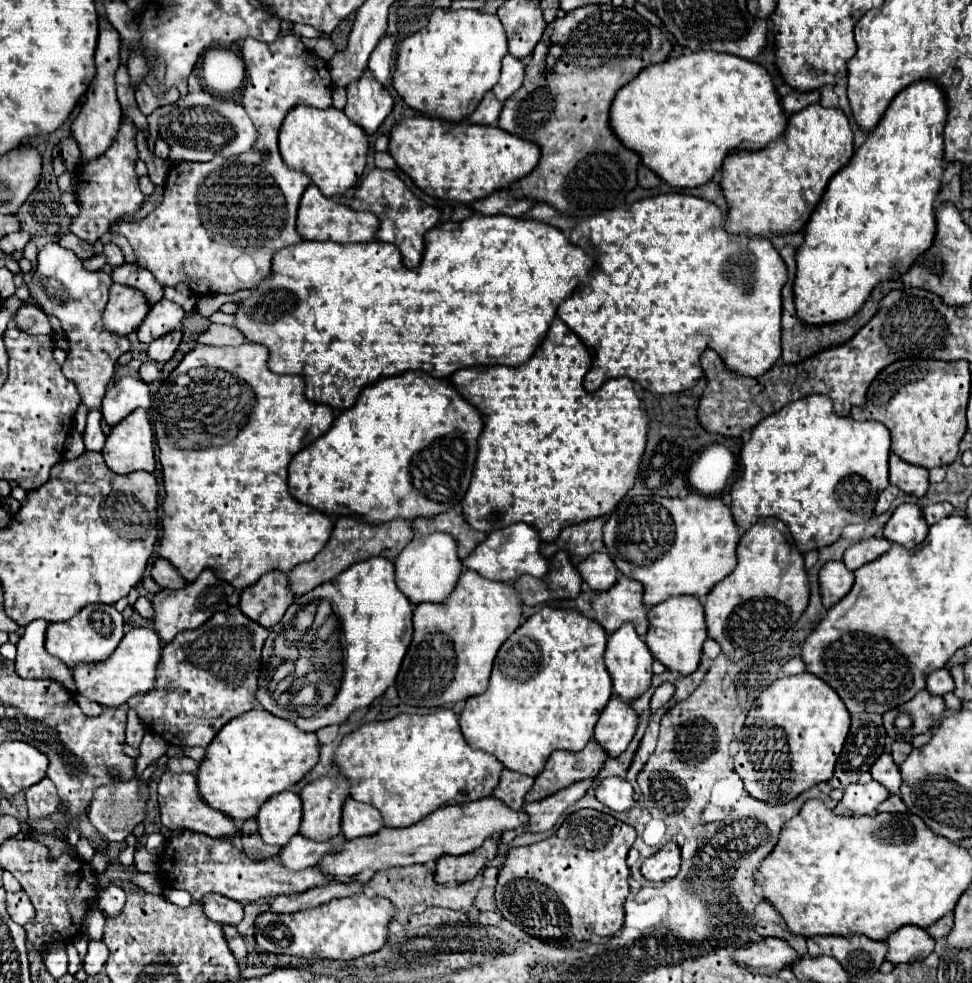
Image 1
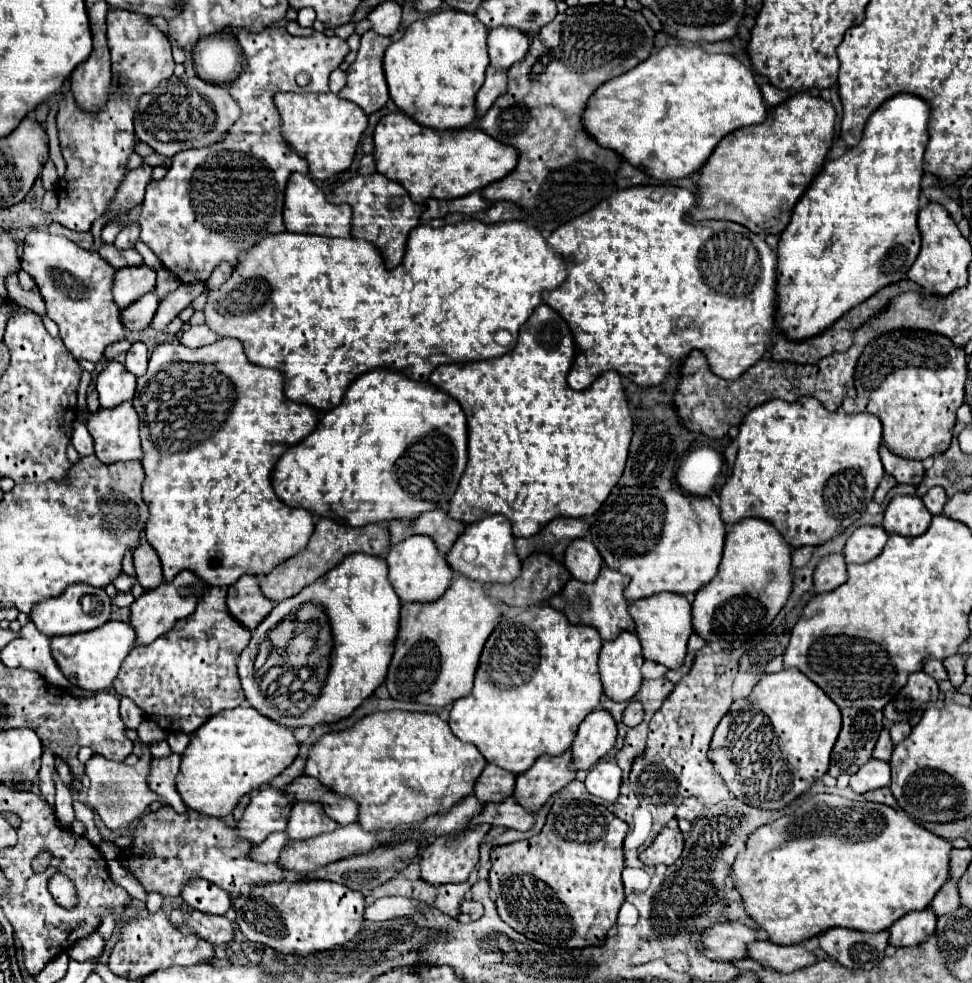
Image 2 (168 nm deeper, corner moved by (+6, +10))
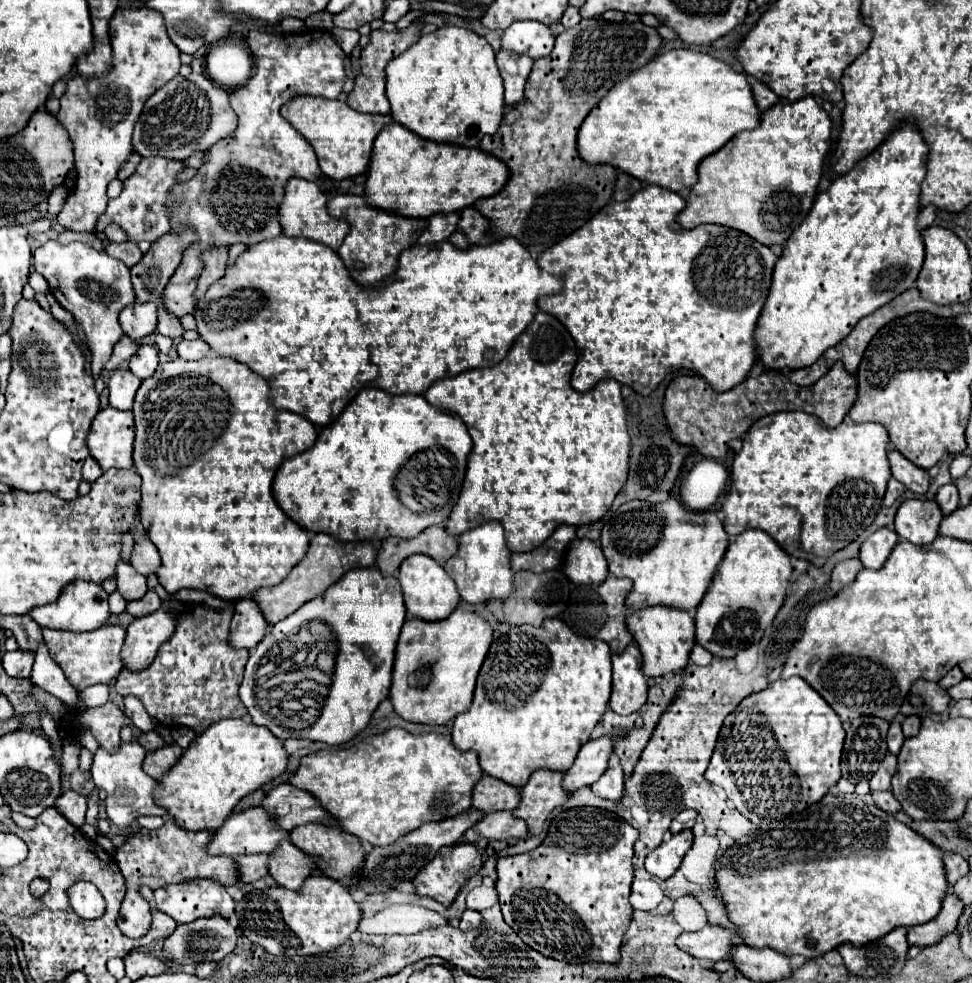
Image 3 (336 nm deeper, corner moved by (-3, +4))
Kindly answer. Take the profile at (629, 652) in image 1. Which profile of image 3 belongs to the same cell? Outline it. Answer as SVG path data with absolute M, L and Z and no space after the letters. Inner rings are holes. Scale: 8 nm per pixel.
M632 643L622 653L612 655L612 695L610 709L618 715L636 713L646 703L648 681L640 669L640 651Z

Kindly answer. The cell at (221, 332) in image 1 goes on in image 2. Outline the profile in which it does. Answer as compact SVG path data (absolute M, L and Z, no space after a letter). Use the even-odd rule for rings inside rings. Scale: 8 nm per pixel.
M191 325L187 331L183 331L179 341L187 347L203 347L203 345L215 343L217 339L219 339L219 335L211 333L211 329L207 329L207 325Z

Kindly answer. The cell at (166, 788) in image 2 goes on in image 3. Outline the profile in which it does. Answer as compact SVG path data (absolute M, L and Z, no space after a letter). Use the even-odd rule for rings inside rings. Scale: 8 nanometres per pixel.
M176 743L162 747L160 751L150 751L148 759L144 759L144 771L148 771L148 775L158 781L180 759L180 755L182 755L182 749Z

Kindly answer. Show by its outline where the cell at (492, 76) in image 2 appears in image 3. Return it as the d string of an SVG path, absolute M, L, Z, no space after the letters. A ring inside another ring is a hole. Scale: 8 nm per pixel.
M500 49L496 53L496 63L504 79L504 103L514 105L524 97L524 85L534 61L526 55L512 55L510 51Z

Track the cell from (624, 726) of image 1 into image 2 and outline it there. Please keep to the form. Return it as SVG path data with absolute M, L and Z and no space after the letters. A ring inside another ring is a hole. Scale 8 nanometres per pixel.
M605 709L589 713L579 725L577 737L573 741L573 769L589 769L605 753L615 747L617 723L613 715Z

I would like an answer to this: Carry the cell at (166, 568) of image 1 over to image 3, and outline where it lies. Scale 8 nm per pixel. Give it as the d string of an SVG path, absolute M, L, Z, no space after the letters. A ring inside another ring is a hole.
M140 537L134 543L132 555L130 555L130 565L142 573L142 575L150 575L156 573L156 569L160 567L160 555L158 549L154 547L154 543L148 537Z

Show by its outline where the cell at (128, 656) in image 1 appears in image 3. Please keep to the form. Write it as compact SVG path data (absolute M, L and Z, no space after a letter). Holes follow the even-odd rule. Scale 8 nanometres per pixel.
M104 625L100 631L90 631L88 635L68 635L68 631L52 631L52 629L42 629L44 641L48 645L50 657L60 665L64 671L66 679L78 689L86 689L96 683L110 684L112 679L118 677L122 671L122 661L120 661L120 649L124 645L126 629L118 625Z

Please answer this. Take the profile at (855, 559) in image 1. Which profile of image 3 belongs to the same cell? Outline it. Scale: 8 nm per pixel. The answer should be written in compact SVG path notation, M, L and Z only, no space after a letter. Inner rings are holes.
M882 527L878 531L874 531L864 543L862 543L862 549L860 549L860 561L864 567L868 569L880 569L890 551L894 549L894 545L898 543L898 535L894 529L888 529L888 527Z

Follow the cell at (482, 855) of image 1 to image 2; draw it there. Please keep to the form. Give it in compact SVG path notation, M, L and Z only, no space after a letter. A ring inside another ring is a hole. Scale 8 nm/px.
M483 827L467 829L463 835L439 837L431 841L421 853L421 879L427 883L463 883L467 881L471 869L479 863L479 845L485 837Z

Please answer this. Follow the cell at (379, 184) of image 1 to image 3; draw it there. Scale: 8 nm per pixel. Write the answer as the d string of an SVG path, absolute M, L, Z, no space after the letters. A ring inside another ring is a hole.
M338 195L338 197L330 199L328 213L336 219L346 219L350 225L350 231L336 253L348 267L352 279L364 287L376 285L384 277L388 277L398 265L400 251L416 245L416 239L418 239L418 221L416 219L372 209L366 205L364 197L358 197L358 195Z

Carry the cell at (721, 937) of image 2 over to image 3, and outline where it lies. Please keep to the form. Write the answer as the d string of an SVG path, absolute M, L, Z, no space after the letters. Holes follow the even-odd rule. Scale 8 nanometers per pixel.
M706 925L694 933L682 933L676 939L676 945L688 955L704 961L728 959L730 949L736 941L736 933L718 925Z

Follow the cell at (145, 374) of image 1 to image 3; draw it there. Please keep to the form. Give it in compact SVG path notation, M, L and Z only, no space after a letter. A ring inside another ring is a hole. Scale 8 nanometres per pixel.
M140 345L136 355L128 363L128 369L140 379L150 377L156 371L156 367L158 367L158 351L152 345Z

